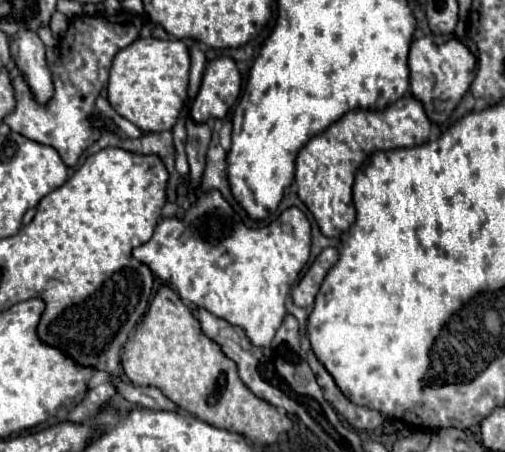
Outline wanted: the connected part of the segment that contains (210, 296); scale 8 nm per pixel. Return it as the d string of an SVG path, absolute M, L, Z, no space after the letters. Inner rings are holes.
M200 190L196 194L196 202L188 206L182 220L178 220L176 216L160 220L160 224L154 230L154 236L146 244L134 248L132 254L138 262L146 264L158 278L166 280L184 302L206 308L216 318L222 318L232 326L244 328L252 346L264 348L270 346L278 326L282 324L286 316L286 306L284 306L286 296L292 284L298 280L310 256L310 222L304 216L304 212L294 208L290 226L294 228L294 232L290 234L270 232L268 228L258 228L258 230L246 228L218 190L212 192Z

